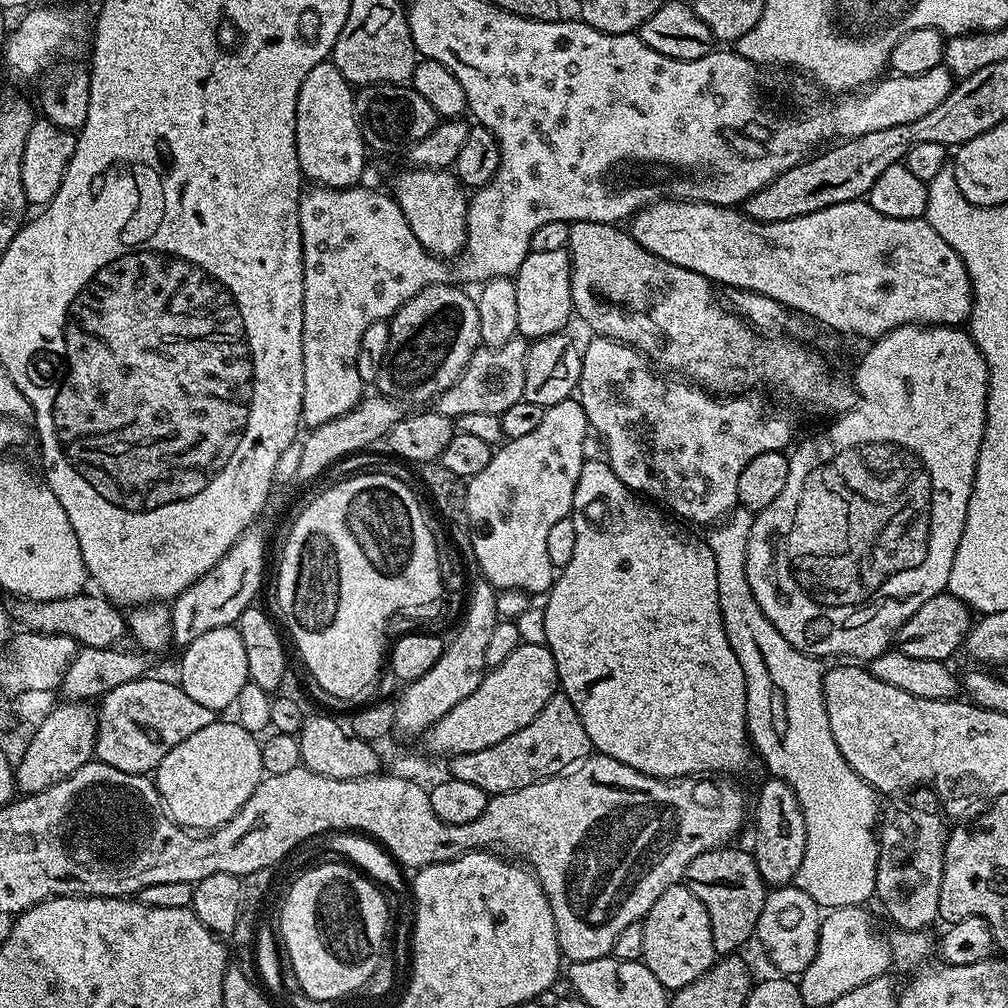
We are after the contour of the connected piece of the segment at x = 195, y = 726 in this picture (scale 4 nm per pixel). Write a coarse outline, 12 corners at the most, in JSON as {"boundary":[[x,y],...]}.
{"boundary":[[145,674],[99,697],[95,759],[126,774],[218,714]]}

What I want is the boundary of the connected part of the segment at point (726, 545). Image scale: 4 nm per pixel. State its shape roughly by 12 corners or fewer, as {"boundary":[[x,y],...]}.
{"boundary":[[754,516],[707,533],[748,738],[806,822],[794,884],[867,905],[876,789],[842,758],[825,665],[762,614]]}

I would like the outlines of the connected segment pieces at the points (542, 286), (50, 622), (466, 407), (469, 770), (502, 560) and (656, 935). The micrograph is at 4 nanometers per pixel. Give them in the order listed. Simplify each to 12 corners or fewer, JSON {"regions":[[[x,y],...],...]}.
{"regions":[[[568,249],[528,253],[515,274],[518,333],[565,331]],[[107,596],[13,601],[25,631],[66,634],[86,648],[126,636],[126,616]],[[528,346],[477,348],[434,411],[500,417],[524,399]],[[557,691],[510,738],[451,757],[450,776],[489,794],[587,760],[592,743]],[[569,398],[467,481],[493,588],[547,593],[590,437]],[[683,883],[642,923],[642,963],[666,990],[716,963],[710,914]]]}

